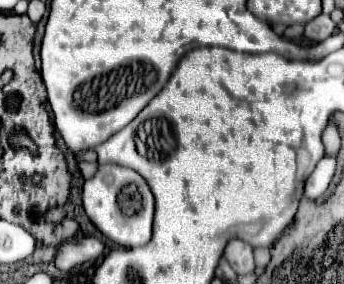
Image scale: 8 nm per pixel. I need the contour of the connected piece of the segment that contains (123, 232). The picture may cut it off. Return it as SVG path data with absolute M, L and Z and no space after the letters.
M100 165L98 173L84 183L82 201L88 219L114 243L122 247L138 247L150 241L154 195L148 183L140 179L136 171L120 165Z

